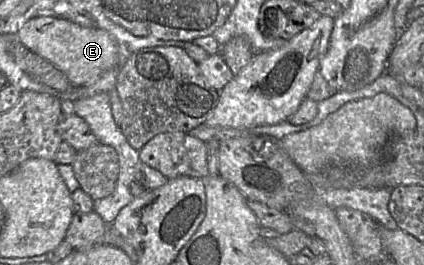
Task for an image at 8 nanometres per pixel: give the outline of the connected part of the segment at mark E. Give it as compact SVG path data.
M35 17L17 33L20 42L58 68L74 86L89 86L118 64L118 46L106 30L86 28L59 17Z

